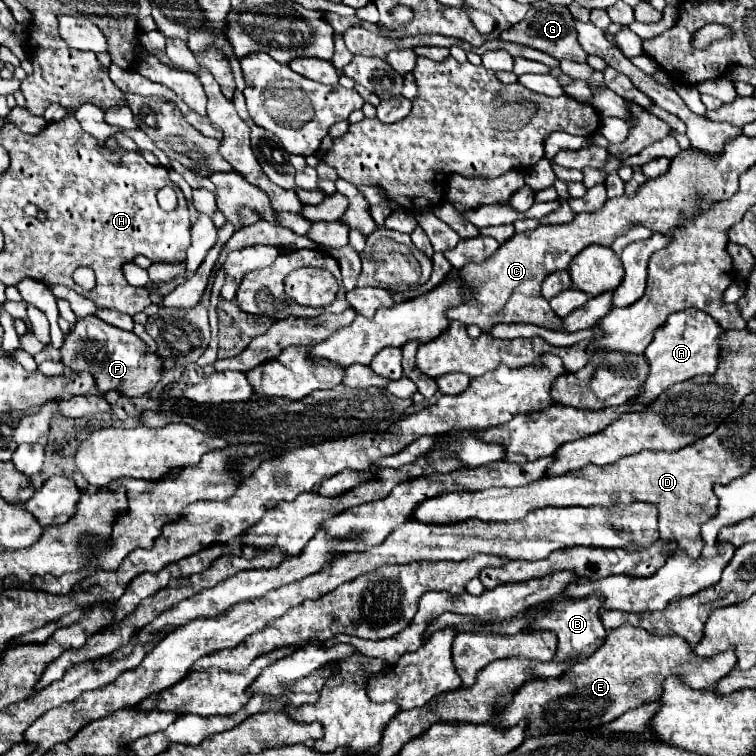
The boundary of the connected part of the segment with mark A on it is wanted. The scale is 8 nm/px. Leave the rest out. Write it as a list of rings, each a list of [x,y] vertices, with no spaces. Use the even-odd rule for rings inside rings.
[[[684,309],[680,313],[672,313],[668,321],[654,333],[654,341],[646,347],[646,357],[650,363],[650,373],[644,383],[644,393],[638,397],[644,403],[652,403],[680,381],[688,381],[696,375],[712,375],[722,361],[720,335],[724,329],[716,319],[700,309]]]

